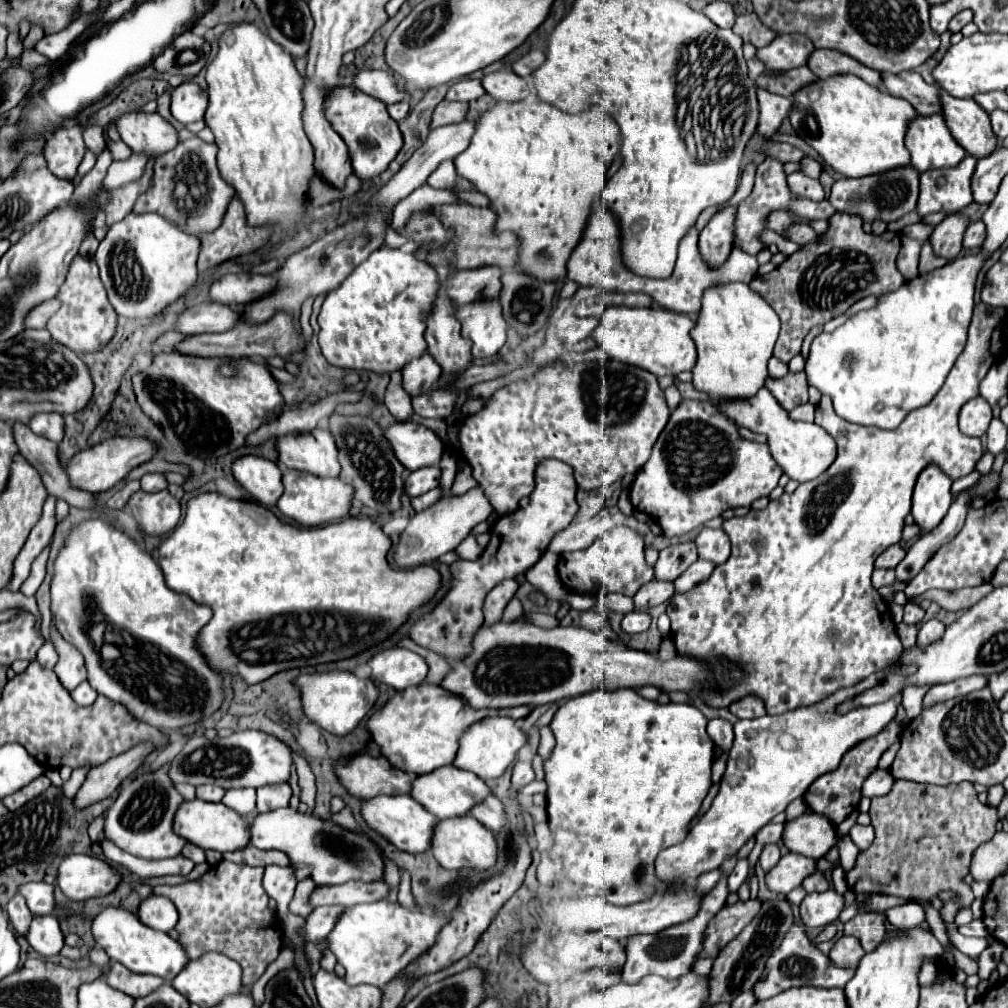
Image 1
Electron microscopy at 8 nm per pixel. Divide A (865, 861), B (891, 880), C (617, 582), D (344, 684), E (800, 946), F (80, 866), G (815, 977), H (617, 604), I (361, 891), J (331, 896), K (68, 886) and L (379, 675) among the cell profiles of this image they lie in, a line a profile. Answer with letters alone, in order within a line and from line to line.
A B
C
D
E G
F K
H
I J
L

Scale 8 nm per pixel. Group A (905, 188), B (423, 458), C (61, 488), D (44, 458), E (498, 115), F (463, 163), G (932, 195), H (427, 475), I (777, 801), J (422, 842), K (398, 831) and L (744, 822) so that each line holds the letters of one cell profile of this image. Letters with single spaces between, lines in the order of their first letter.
A
B
C D
E F
G
H
I L
J K

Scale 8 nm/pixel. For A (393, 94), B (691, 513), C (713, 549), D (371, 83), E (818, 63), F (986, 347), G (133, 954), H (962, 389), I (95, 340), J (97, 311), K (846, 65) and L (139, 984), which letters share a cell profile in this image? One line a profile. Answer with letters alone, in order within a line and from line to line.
A D
B
C
E K
F H
G
I J
L

